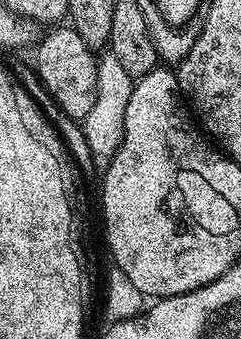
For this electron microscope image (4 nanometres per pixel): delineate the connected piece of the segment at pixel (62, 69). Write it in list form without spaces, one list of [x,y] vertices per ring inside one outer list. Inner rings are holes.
[[[57,25],[40,36],[36,44],[37,63],[35,70],[42,85],[51,97],[67,113],[67,117],[84,121],[91,113],[97,96],[97,61],[94,48],[88,47],[72,25]]]

